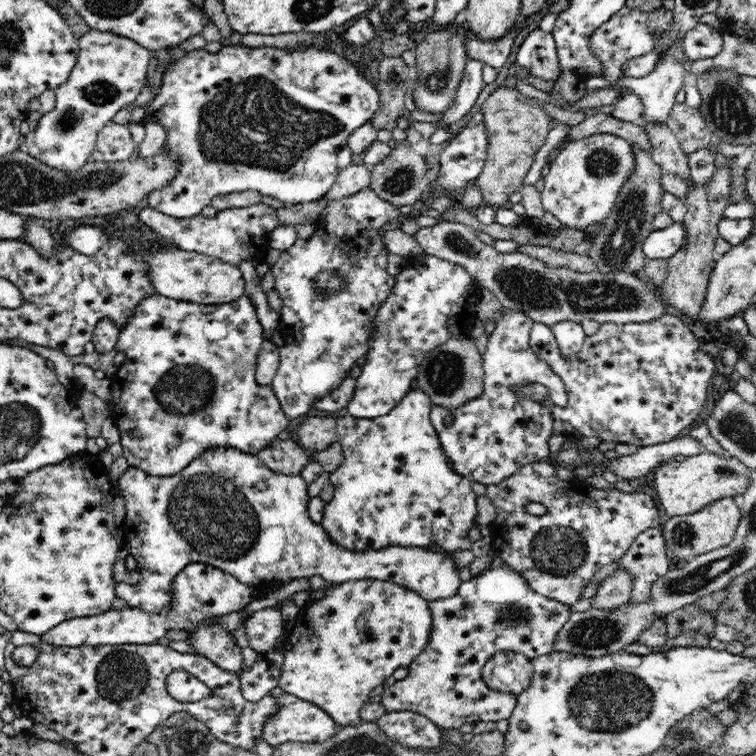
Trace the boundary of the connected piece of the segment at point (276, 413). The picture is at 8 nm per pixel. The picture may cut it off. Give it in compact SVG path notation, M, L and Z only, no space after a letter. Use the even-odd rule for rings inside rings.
M160 294L150 295L138 302L132 312L132 318L120 329L116 341L117 352L124 352L126 359L117 367L116 372L108 377L111 382L112 419L120 431L122 455L128 461L129 466L135 466L146 474L154 476L170 476L184 470L189 462L196 460L202 452L210 448L235 448L246 454L255 455L259 450L266 448L282 430L287 430L290 420L286 418L273 388L271 385L260 386L256 382L257 354L264 341L262 336L264 331L265 329L258 321L255 306L245 294L234 302L217 305L194 304L184 300L166 298Z

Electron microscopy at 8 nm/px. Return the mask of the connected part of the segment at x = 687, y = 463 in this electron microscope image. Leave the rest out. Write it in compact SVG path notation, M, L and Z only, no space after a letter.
M707 451L688 456L682 462L670 460L654 469L658 502L670 517L696 513L719 498L734 498L745 492L748 488L746 486L750 486L754 477L752 470L737 458L727 453L718 455Z

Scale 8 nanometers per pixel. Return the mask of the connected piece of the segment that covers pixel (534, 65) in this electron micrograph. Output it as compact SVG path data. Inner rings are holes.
M539 28L530 32L518 48L517 64L535 78L547 82L558 80L562 69L553 34Z

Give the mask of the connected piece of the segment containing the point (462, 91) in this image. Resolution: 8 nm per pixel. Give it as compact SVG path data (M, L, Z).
M470 59L467 62L464 76L460 82L460 86L457 88L456 100L454 104L444 112L444 117L439 122L435 123L437 127L446 125L451 125L452 127L467 116L483 88L484 66L485 63L478 60Z

